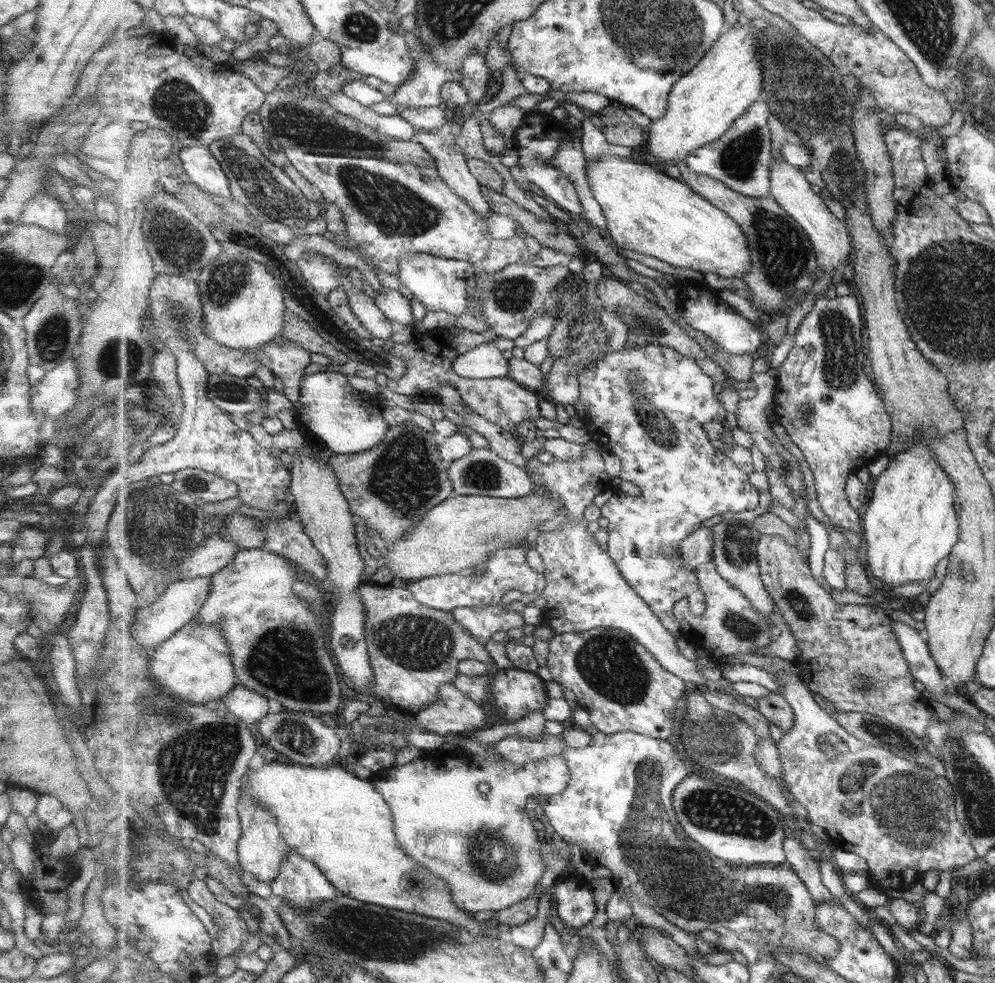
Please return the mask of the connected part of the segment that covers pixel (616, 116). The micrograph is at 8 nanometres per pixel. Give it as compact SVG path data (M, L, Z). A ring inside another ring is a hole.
M619 101L611 102L611 106L591 113L589 117L605 133L610 143L633 148L647 141L647 129L637 124Z

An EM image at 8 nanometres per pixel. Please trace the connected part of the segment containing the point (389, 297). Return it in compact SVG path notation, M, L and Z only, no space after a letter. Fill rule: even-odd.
M383 287L375 298L377 306L396 325L413 326L416 322L411 310L411 299L406 298L398 290Z

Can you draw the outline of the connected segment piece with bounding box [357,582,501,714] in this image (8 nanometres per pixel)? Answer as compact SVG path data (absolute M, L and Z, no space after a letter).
M365 582L357 591L361 593L367 611L365 635L367 635L367 648L376 678L372 693L391 710L415 714L434 706L440 700L441 688L445 684L452 684L459 676L458 666L462 660L479 660L487 663L492 670L492 676L501 670L491 658L485 644L479 642L467 628L455 620L453 611L445 612L419 602L406 584L397 586Z

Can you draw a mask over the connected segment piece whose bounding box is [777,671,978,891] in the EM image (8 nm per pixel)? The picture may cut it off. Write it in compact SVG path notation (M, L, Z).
M783 671L777 676L784 685L778 694L789 702L796 717L795 727L786 731L777 744L785 780L795 799L809 813L810 823L826 832L831 846L865 858L875 887L884 891L914 890L929 870L950 872L975 861L978 852L975 852L966 826L958 820L955 790L947 777L938 776L933 769L915 761L904 760L889 749L856 738L815 702L812 691L797 673Z

